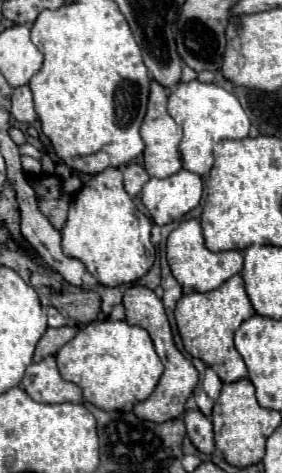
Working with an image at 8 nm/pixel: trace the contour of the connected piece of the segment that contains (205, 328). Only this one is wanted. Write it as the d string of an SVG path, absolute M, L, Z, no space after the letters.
M234 275L224 285L220 285L214 291L208 293L190 293L184 295L174 309L176 325L184 343L184 349L196 357L202 359L208 367L212 367L222 383L234 383L246 377L246 365L240 357L240 353L234 347L234 333L240 327L242 321L250 319L254 315L254 307L244 291L244 281L240 275Z

